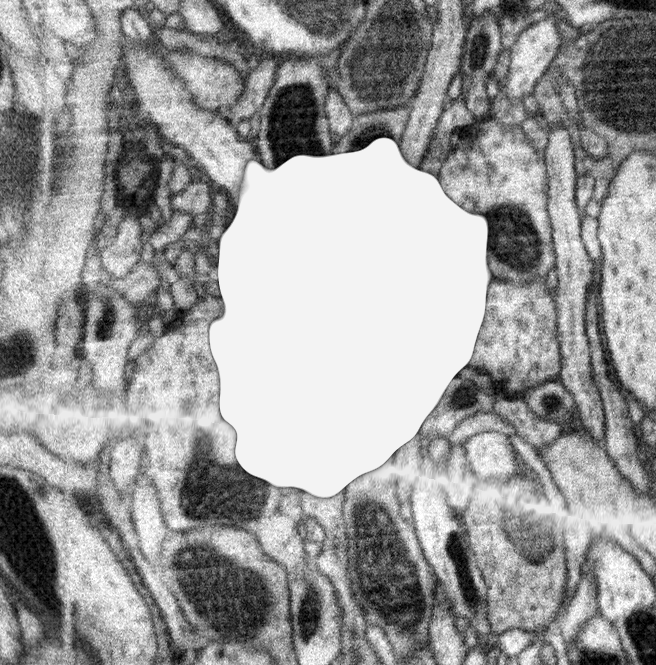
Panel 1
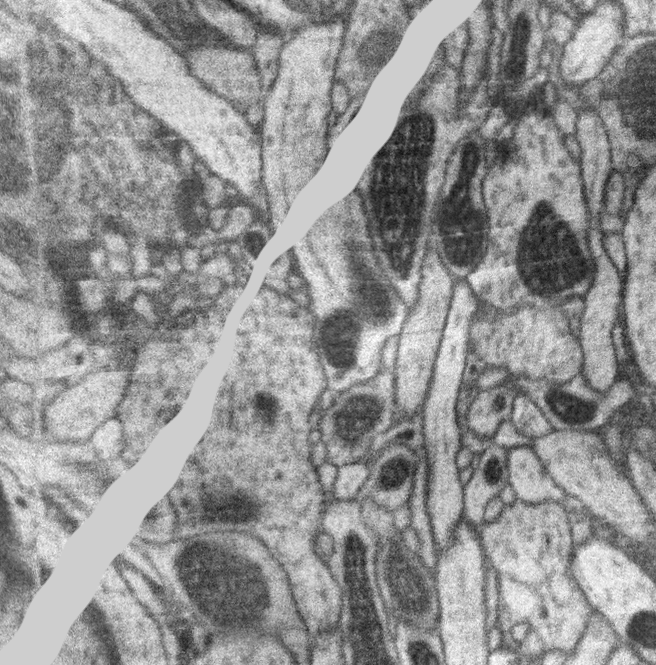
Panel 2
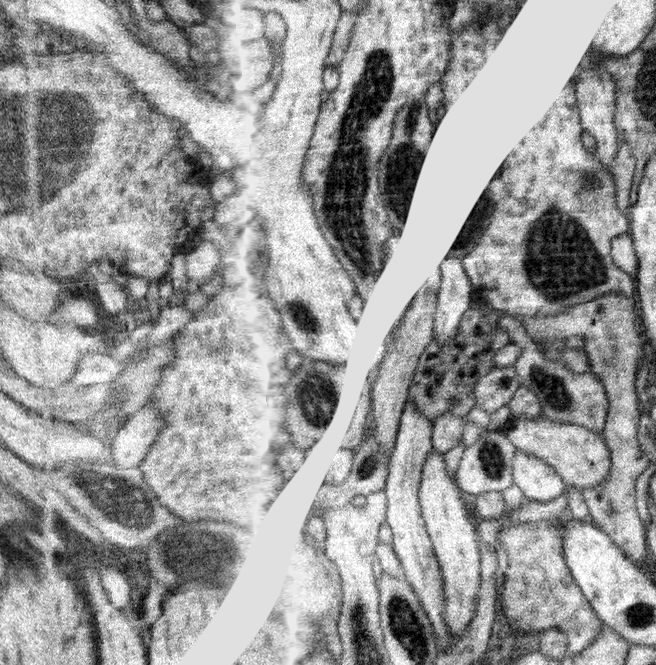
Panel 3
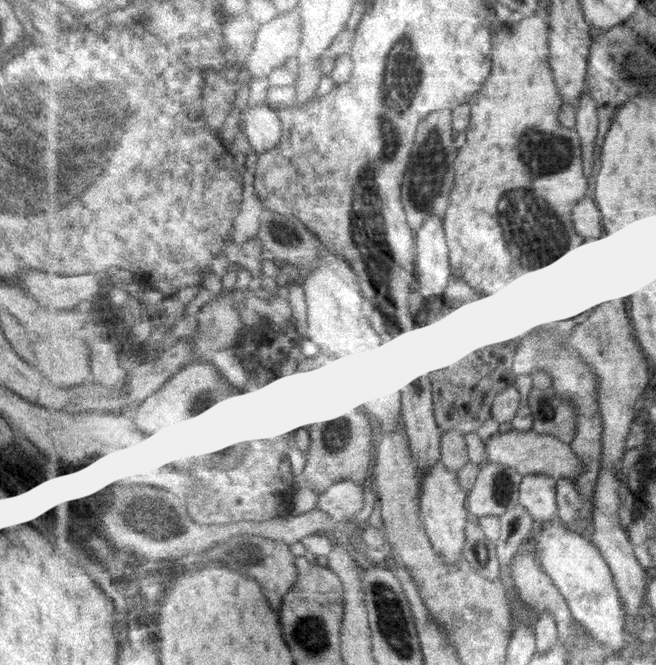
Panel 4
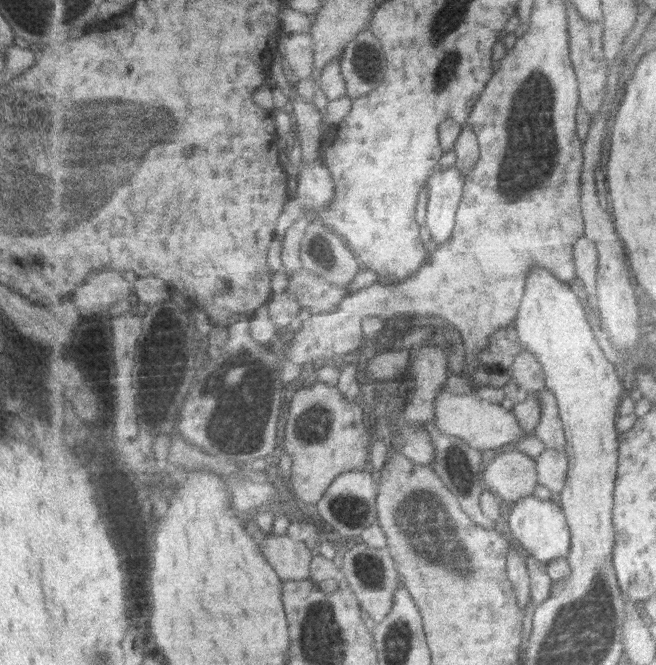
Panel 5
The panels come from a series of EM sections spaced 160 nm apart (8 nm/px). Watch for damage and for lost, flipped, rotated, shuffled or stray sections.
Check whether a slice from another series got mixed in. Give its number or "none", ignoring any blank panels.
none

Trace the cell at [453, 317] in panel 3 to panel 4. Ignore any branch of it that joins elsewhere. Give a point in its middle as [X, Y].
[435, 270]

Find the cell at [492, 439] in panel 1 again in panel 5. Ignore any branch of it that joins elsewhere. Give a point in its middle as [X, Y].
[553, 466]

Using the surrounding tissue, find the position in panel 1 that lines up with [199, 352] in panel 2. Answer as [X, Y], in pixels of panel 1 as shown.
[195, 356]

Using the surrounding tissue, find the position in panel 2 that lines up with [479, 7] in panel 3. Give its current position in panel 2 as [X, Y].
[536, 49]

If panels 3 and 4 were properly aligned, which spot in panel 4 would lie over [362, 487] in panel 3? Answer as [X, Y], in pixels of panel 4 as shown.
[364, 511]

